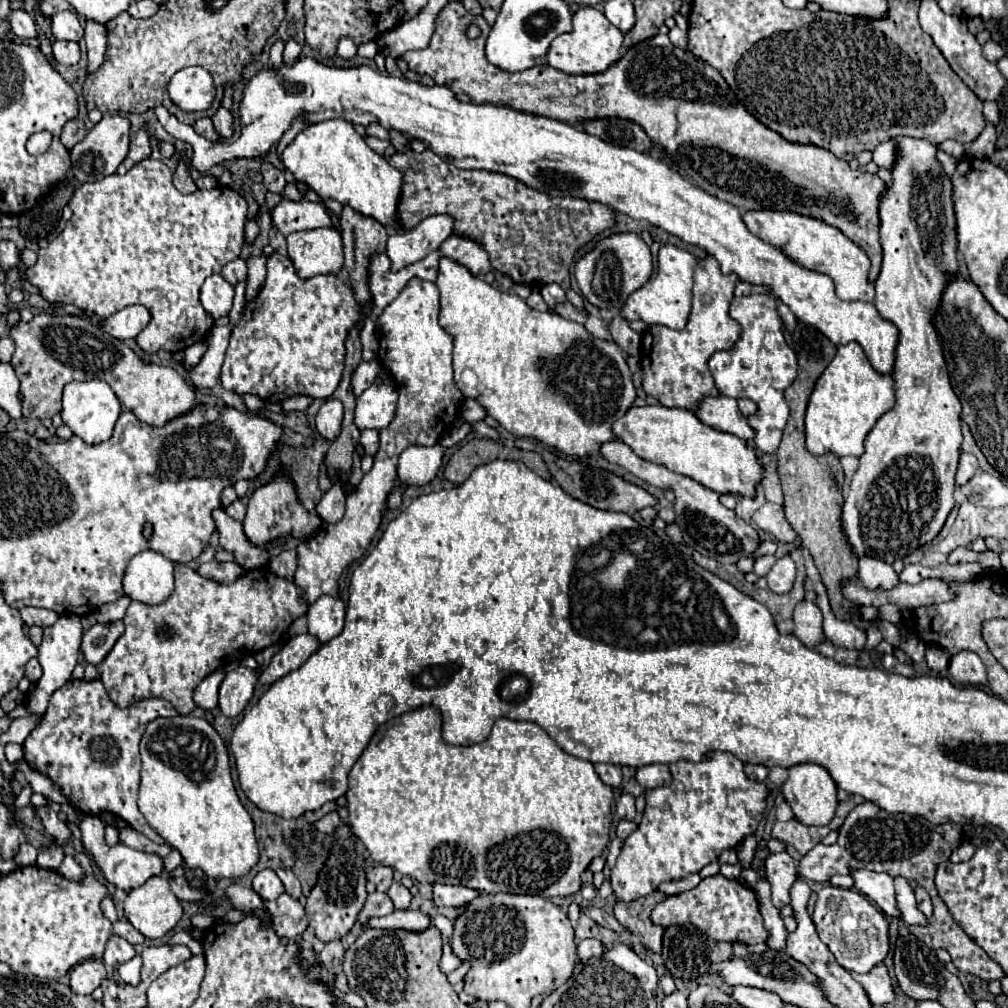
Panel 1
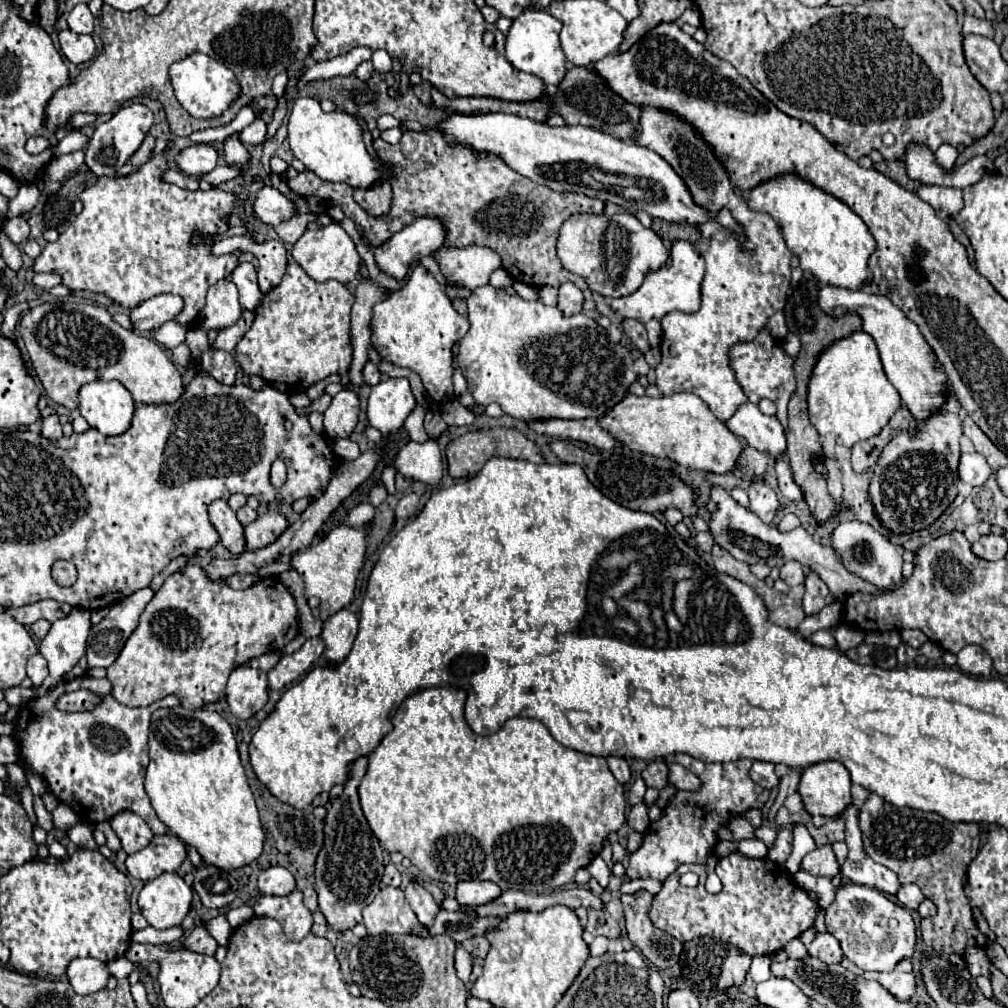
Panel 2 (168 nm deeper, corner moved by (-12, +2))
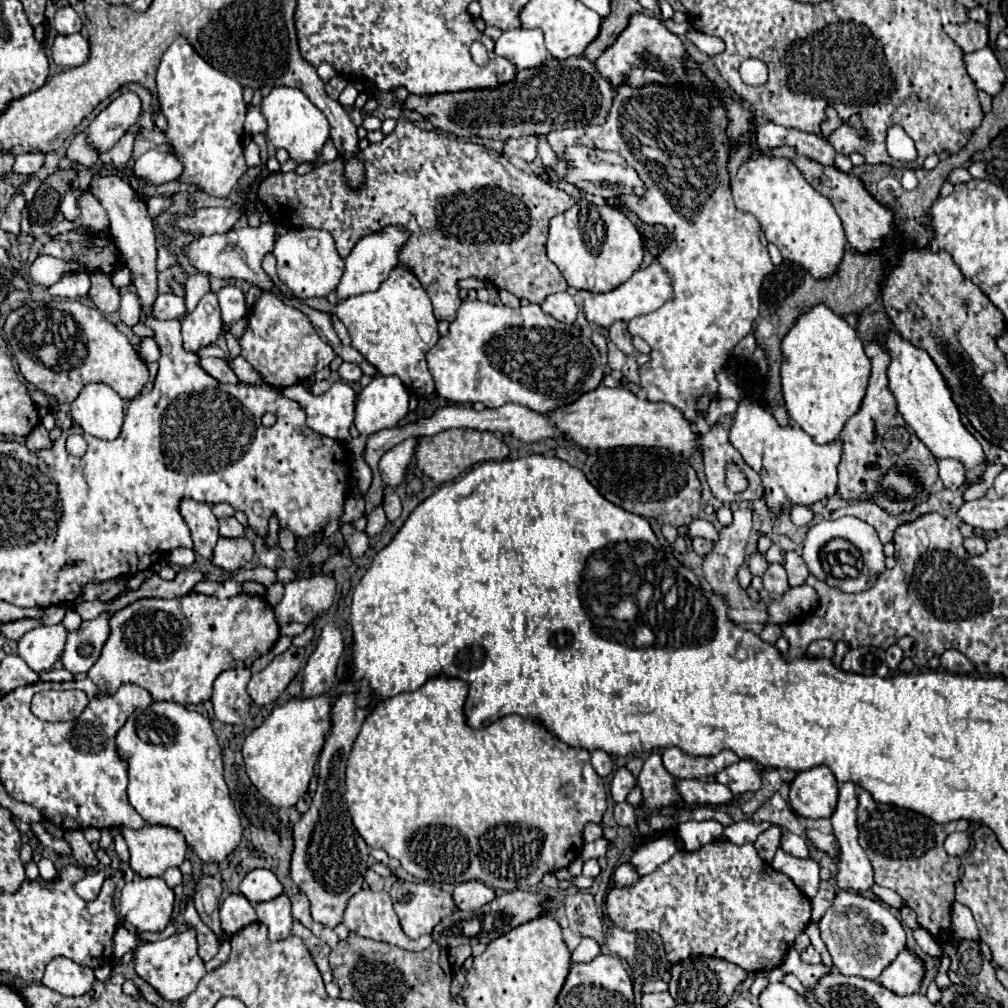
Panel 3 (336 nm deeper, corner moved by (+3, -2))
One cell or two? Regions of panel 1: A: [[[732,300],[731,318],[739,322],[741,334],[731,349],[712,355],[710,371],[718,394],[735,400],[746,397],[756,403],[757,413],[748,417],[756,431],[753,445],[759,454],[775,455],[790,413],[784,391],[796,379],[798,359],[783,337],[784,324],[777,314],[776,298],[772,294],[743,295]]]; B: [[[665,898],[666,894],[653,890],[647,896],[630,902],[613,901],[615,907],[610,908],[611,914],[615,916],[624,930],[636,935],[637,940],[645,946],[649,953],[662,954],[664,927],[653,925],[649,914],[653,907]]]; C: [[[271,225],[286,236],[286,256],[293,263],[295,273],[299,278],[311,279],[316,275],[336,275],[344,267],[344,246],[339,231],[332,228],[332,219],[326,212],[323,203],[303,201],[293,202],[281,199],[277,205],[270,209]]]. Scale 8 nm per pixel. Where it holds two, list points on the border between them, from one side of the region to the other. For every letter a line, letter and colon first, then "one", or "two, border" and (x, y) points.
A: one
B: one
C: two, border (331, 227), (320, 226), (291, 232), (286, 236)

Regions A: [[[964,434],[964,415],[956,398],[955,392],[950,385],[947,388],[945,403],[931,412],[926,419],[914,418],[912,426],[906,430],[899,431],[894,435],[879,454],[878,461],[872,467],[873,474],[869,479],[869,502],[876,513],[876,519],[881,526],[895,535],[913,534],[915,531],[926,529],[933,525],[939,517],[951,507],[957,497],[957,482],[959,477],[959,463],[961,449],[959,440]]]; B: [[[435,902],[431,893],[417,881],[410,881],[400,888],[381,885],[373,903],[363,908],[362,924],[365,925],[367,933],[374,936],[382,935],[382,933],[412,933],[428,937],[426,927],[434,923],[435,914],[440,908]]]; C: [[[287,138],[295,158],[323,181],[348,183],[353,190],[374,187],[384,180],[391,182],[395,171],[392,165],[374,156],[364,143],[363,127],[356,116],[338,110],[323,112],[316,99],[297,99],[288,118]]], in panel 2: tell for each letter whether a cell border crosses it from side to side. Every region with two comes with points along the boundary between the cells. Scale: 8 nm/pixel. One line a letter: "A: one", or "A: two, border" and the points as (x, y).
A: one
B: two, border (403, 887), (403, 894), (408, 905), (416, 919), (425, 928)
C: one

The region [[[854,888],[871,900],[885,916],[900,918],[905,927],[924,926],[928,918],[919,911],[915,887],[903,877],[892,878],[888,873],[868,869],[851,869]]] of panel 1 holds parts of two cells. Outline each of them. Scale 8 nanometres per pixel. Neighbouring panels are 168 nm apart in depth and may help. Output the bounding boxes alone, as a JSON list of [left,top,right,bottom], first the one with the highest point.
[[851,869,900,918],[894,877,928,927]]

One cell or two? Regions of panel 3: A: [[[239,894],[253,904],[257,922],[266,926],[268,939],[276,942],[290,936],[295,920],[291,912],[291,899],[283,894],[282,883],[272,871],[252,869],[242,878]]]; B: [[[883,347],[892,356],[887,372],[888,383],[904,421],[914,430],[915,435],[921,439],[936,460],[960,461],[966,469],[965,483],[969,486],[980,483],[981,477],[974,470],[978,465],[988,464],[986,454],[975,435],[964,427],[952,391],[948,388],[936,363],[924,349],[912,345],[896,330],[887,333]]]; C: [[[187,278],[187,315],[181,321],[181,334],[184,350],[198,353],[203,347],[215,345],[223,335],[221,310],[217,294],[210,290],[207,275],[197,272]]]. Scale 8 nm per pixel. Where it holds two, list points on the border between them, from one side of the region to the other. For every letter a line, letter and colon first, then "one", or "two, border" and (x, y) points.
A: two, border (283, 894), (268, 900), (253, 904)
B: one
C: two, border (210, 292), (206, 292), (188, 314)

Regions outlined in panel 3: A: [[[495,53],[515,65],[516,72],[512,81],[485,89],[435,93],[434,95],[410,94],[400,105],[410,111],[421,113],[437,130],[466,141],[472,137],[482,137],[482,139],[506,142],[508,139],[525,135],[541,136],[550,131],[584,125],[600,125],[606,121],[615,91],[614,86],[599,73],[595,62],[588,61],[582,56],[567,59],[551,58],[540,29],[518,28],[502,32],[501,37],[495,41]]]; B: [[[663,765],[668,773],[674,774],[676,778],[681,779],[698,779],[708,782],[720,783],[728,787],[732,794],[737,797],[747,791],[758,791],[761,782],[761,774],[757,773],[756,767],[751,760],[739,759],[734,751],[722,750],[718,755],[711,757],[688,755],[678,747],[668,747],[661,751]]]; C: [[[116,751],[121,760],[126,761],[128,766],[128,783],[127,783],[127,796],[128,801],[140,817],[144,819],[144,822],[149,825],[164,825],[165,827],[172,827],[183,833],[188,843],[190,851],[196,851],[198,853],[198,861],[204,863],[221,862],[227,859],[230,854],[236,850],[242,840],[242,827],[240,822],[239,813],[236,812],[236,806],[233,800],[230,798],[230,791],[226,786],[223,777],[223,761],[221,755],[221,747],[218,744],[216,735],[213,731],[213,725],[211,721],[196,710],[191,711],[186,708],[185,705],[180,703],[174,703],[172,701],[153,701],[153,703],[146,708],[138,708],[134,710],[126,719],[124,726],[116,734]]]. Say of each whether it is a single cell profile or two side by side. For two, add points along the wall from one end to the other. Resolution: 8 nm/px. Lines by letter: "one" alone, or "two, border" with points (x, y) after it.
A: two, border (550, 57), (537, 66), (519, 68), (516, 71)
B: two, border (740, 760), (716, 772), (712, 776), (715, 780)
C: one

